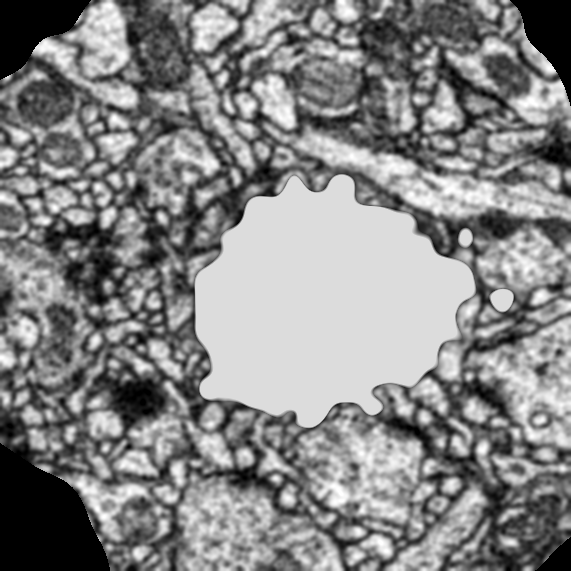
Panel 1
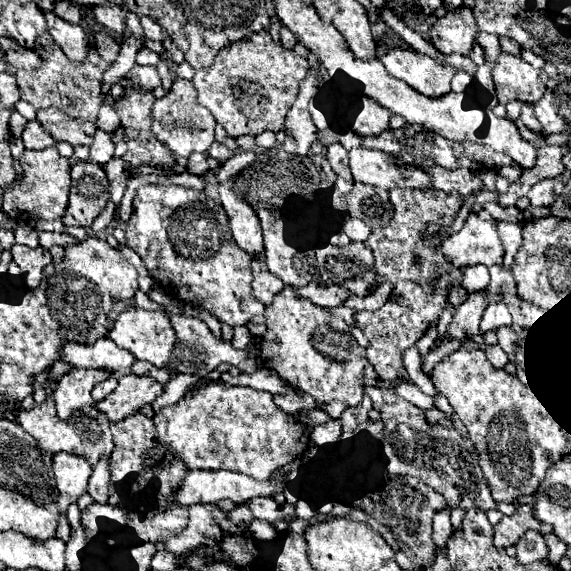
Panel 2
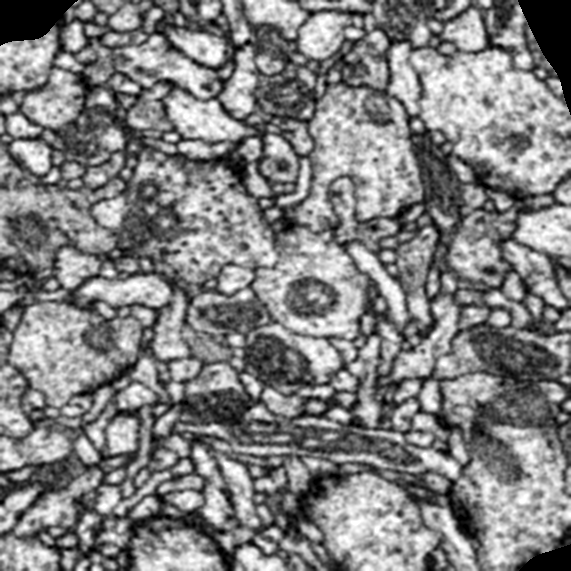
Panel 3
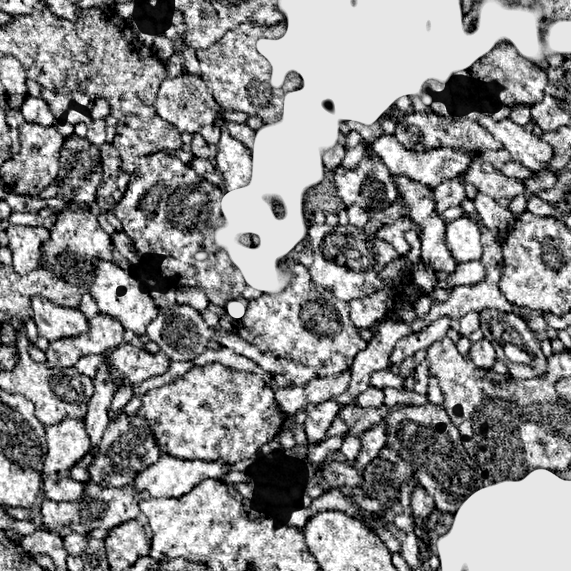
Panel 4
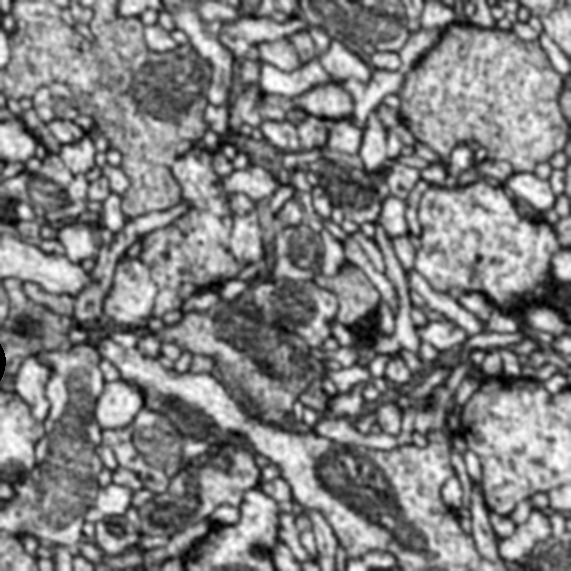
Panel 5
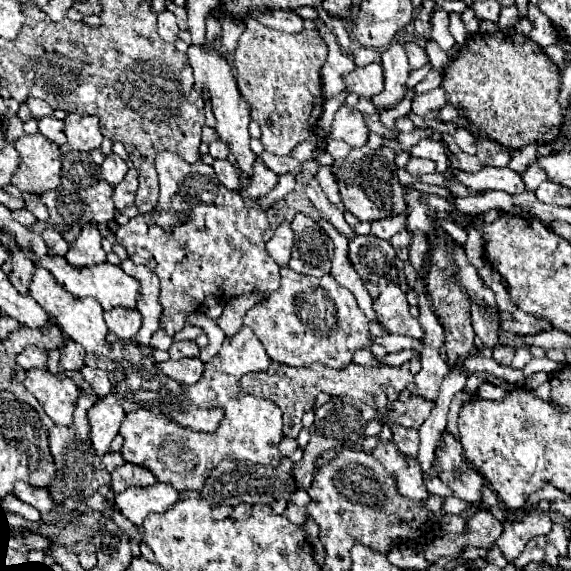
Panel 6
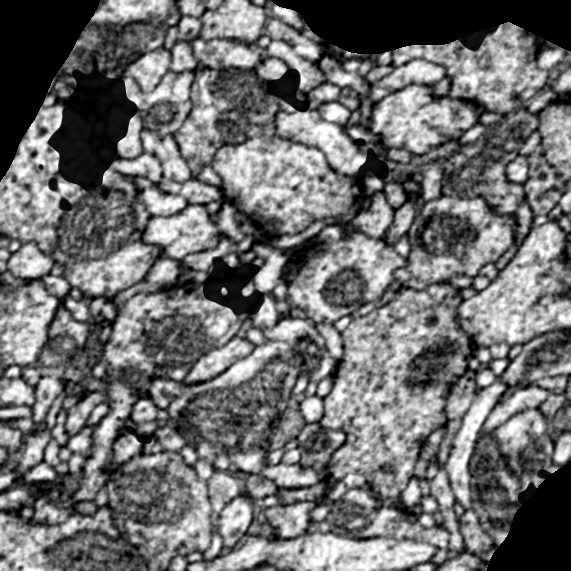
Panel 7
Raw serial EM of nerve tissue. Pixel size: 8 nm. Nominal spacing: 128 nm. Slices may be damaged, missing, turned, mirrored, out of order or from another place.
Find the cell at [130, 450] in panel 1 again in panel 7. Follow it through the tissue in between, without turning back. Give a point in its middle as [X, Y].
[287, 520]

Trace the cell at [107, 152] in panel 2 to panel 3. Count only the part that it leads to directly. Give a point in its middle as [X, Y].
[70, 169]

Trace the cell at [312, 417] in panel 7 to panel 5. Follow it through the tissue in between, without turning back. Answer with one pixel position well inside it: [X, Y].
[391, 219]

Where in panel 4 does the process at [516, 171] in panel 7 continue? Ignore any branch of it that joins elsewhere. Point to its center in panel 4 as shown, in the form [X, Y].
[422, 505]

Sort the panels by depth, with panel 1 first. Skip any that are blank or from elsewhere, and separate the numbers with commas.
1, 5, 6, 3, 4, 2, 7

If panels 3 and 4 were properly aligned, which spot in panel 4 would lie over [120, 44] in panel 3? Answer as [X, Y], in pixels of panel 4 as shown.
[0, 238]

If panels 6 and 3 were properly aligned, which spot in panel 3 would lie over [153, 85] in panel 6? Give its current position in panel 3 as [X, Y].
[24, 235]

